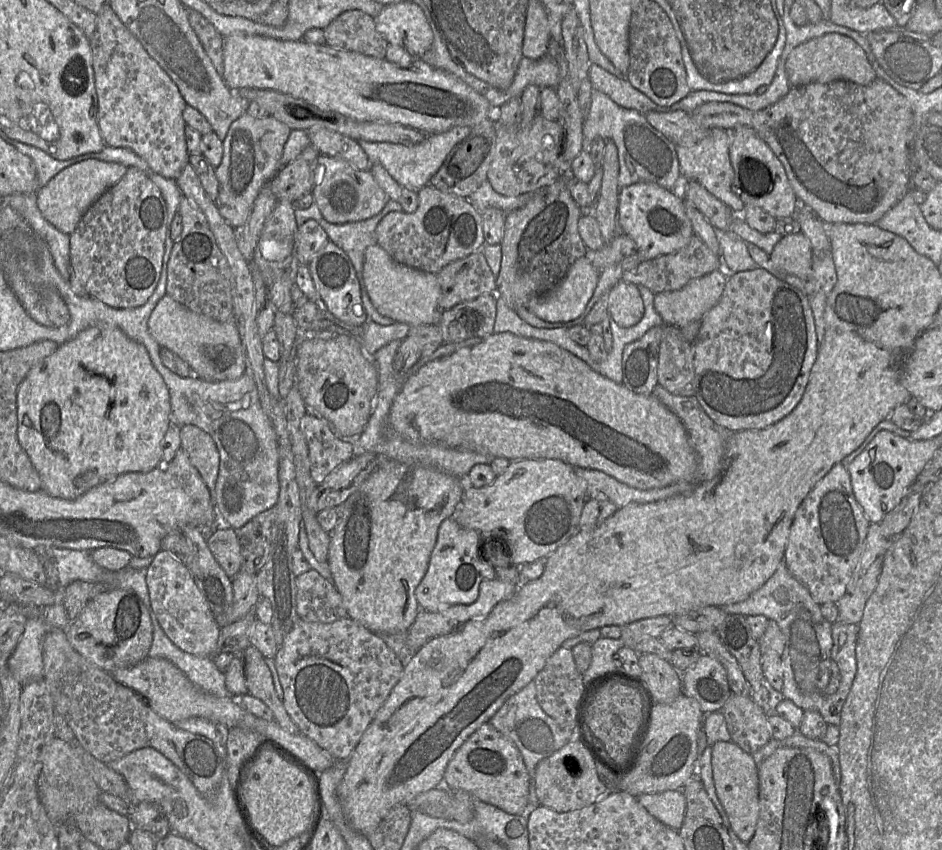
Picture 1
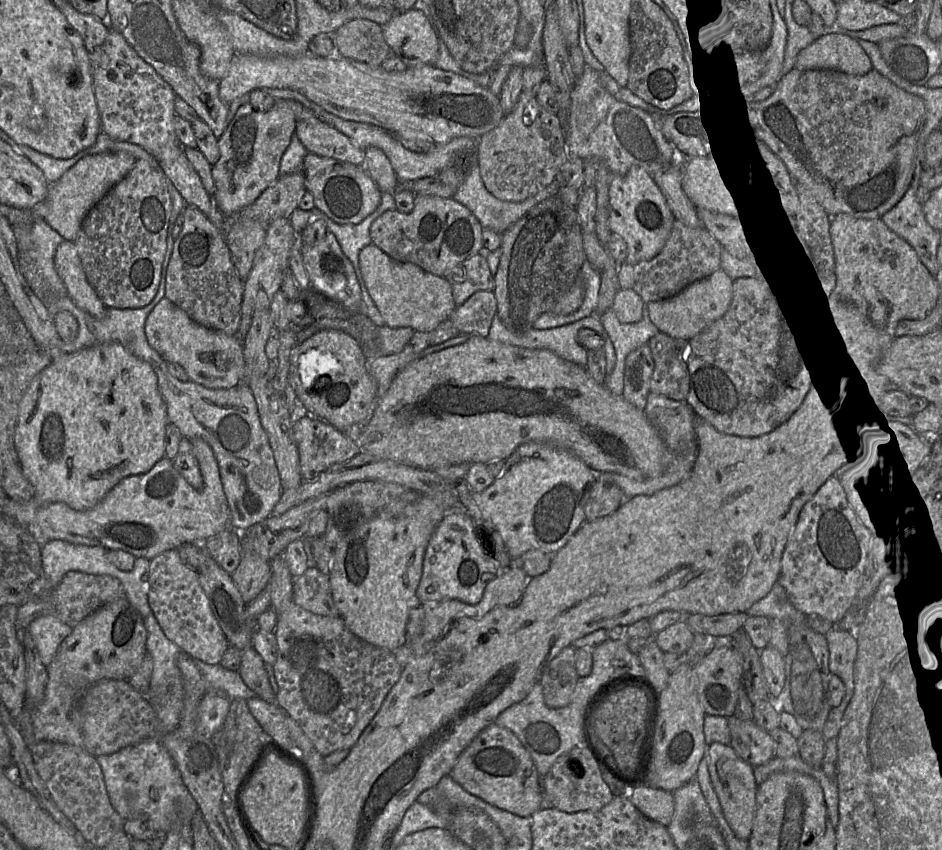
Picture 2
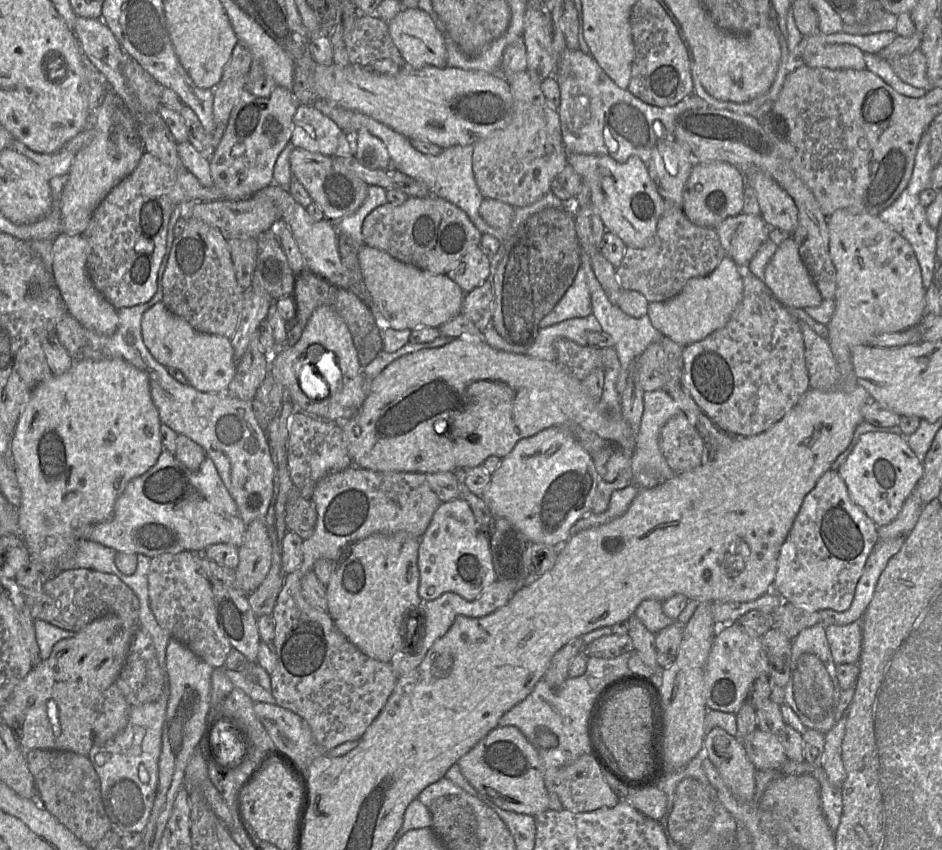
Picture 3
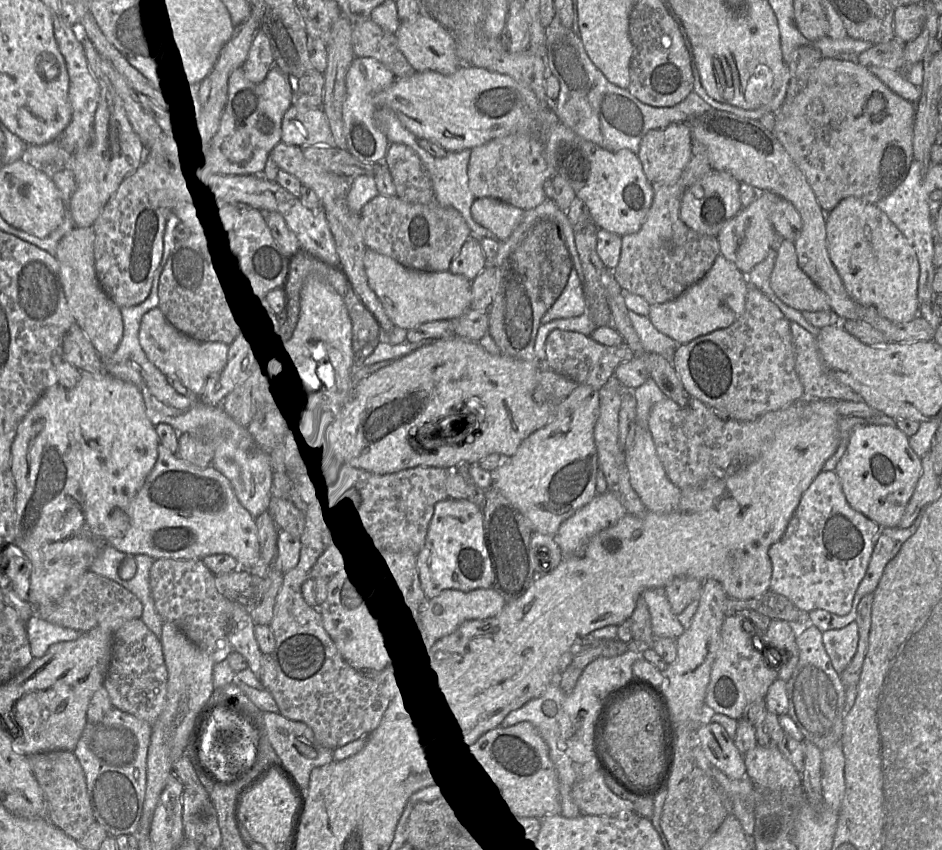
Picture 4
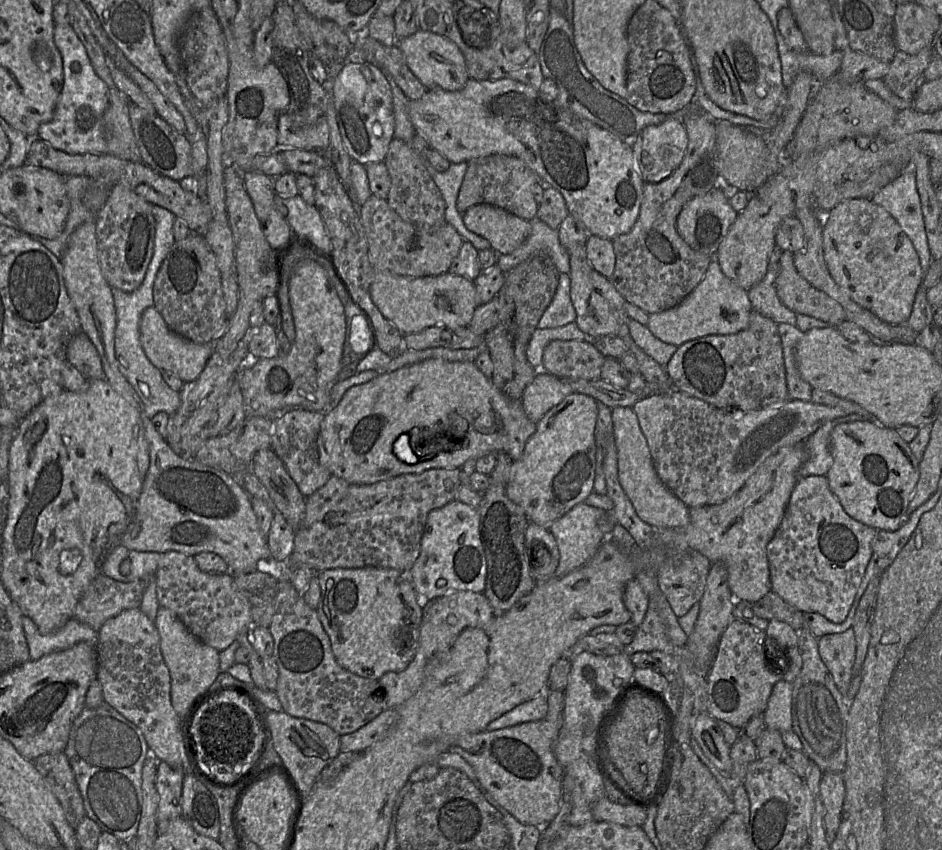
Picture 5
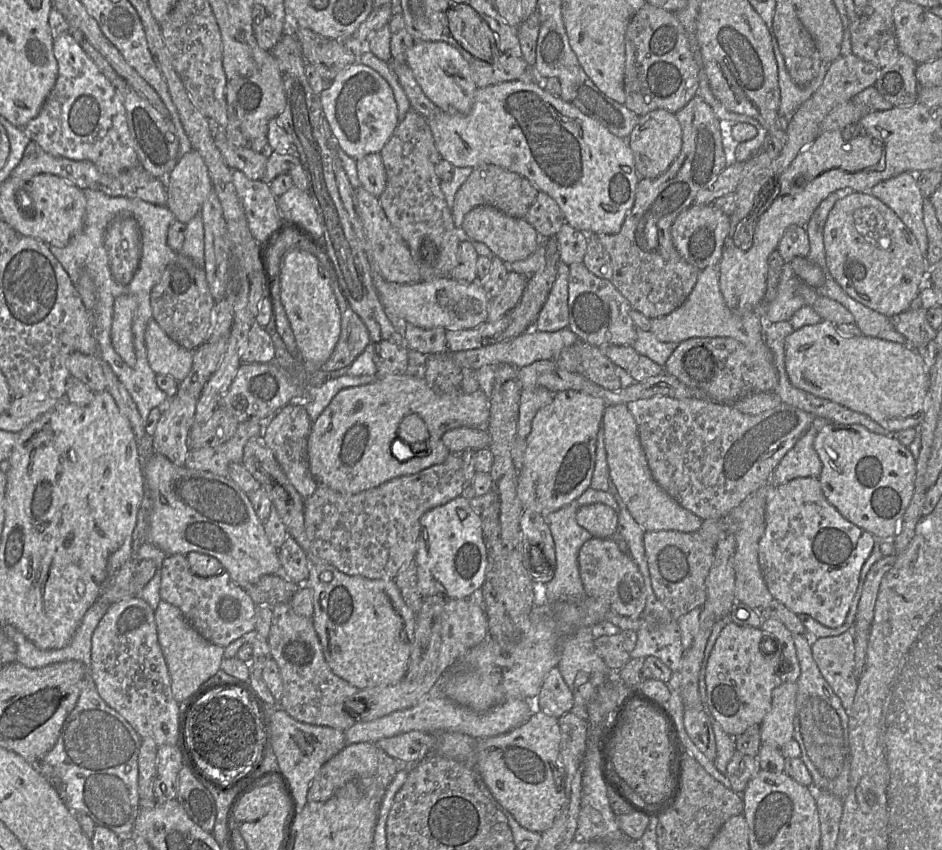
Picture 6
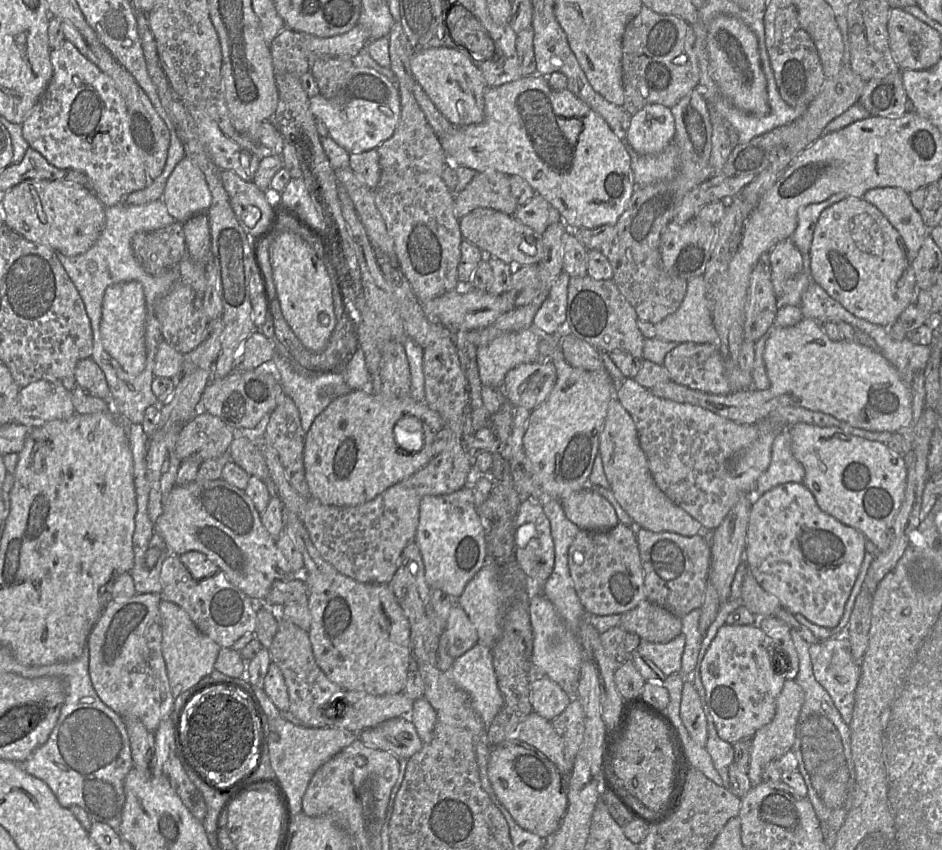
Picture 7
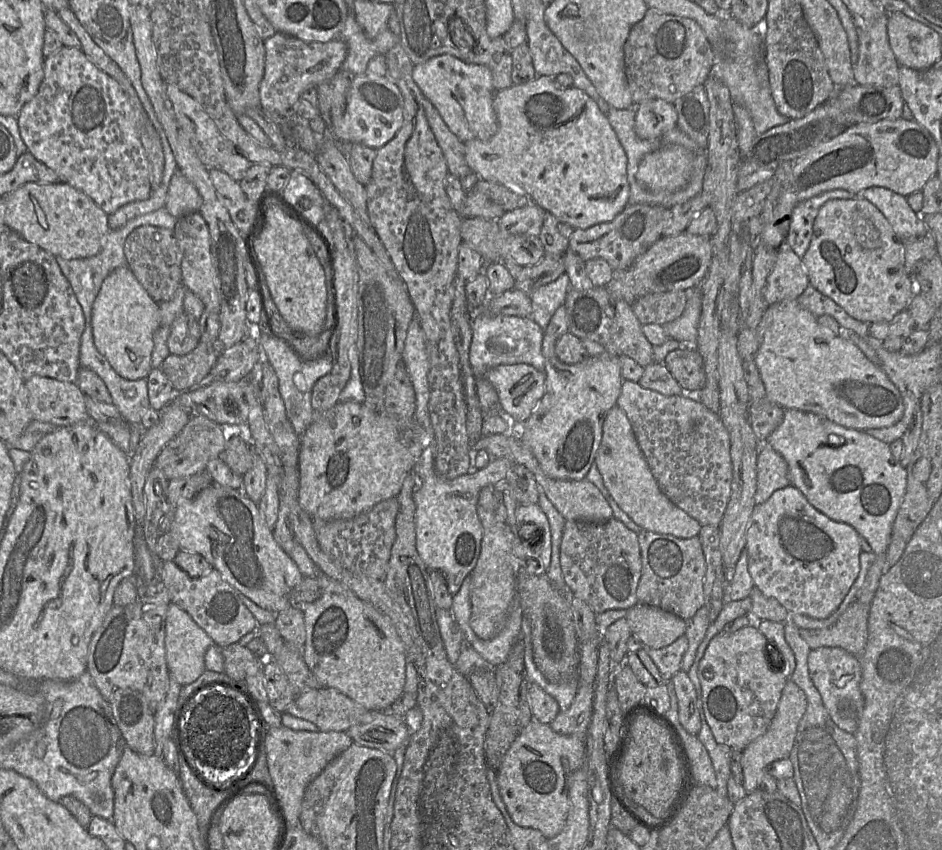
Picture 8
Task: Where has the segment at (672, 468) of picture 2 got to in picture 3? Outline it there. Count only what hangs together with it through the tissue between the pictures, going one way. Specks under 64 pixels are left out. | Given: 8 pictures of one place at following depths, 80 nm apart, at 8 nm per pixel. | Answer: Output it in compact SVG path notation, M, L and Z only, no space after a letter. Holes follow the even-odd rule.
M665 390L645 391L641 423L636 433L631 470L633 484L638 473L651 473L667 480L674 475L659 446L659 435L663 425L683 412Z

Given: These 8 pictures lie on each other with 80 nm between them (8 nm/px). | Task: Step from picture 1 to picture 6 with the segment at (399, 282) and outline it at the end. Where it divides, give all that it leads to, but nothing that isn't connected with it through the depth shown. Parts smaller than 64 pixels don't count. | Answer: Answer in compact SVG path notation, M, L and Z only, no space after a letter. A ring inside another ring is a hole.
M450 276L414 284L385 281L377 288L385 313L401 331L405 322L424 329L445 327L451 330L472 329L487 322L491 300L478 282L457 281Z

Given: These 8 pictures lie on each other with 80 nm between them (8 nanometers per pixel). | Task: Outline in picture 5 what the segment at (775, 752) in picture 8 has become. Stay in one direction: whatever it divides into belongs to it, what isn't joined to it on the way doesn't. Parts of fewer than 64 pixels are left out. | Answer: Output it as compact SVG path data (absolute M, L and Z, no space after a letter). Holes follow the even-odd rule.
M784 679L774 685L763 713L767 728L781 733L792 730L792 691L793 683Z

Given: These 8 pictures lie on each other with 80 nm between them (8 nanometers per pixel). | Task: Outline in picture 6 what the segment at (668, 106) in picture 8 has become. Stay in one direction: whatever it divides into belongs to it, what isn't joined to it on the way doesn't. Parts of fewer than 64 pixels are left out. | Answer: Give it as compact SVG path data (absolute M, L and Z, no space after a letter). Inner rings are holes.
M657 109L639 116L626 141L633 153L639 176L653 179L664 174L679 155L682 148L682 128L674 113Z

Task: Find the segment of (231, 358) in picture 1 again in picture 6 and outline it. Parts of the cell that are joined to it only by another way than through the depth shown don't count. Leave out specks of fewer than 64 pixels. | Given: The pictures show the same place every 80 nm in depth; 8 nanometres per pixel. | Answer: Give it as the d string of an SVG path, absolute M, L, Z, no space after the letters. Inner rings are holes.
M154 318L147 323L145 344L150 366L157 375L168 375L178 382L188 375L194 351L169 338Z

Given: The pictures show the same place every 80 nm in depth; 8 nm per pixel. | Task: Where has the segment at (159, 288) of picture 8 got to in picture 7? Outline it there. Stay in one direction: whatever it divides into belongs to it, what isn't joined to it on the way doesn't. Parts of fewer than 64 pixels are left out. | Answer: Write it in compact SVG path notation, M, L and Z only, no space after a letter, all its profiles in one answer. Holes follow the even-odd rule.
M175 221L171 225L148 232L139 232L132 238L134 256L143 269L151 275L159 275L177 265L186 254L183 223Z

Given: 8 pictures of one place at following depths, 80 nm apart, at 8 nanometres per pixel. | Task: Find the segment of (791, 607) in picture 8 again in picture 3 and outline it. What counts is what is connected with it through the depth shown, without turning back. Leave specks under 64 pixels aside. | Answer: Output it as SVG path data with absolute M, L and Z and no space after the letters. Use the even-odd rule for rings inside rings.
M828 470L805 496L791 530L781 546L772 590L785 602L806 612L845 612L852 604L866 560L878 540L878 526L850 499L846 484L838 472Z

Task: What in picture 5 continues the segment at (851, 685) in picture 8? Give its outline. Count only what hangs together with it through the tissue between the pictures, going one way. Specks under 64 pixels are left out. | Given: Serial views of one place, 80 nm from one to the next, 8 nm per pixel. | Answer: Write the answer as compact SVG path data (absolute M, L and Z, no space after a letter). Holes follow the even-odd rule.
M853 628L818 638L818 650L837 688L843 696L846 696L852 680L856 652Z

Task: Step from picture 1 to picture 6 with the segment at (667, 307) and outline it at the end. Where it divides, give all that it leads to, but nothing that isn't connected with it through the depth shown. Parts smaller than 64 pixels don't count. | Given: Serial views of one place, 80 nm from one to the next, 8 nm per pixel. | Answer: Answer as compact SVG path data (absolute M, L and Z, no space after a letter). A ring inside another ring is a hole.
M718 265L700 272L699 278L684 303L671 313L651 320L651 331L662 342L681 343L690 338L732 337L748 347L755 347L762 339L761 318L752 311L738 314L726 304L720 290Z

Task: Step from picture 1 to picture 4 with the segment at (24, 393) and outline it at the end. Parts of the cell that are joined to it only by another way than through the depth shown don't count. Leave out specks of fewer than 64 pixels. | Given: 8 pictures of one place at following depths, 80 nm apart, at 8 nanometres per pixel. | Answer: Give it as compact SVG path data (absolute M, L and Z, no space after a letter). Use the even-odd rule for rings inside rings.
M82 372L80 381L72 388L56 384L47 389L27 412L18 426L11 446L11 472L16 487L15 519L12 527L12 542L23 552L31 565L28 600L35 607L51 605L60 599L90 566L100 551L114 537L125 534L129 527L131 501L143 485L158 456L159 437L155 425L146 413L143 396L132 383L110 375L108 372Z

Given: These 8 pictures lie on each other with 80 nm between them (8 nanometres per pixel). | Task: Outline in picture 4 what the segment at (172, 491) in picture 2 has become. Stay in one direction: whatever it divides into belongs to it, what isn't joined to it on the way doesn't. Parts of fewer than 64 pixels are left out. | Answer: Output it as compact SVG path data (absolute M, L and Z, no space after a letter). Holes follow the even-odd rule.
M159 443L158 445L158 456L153 468L145 478L145 481L139 489L138 493L131 501L129 507L129 517L129 527L125 534L120 537L111 538L108 543L108 545L113 546L118 551L123 552L126 555L134 556L137 554L145 554L155 560L160 558L202 560L203 557L210 554L227 554L235 558L238 563L238 567L243 569L250 569L254 567L258 563L258 559L260 557L260 543L255 524L255 518L241 505L234 493L230 481L213 465L210 464L207 467L198 467L190 464L187 461L181 459L176 453L171 452L162 443Z

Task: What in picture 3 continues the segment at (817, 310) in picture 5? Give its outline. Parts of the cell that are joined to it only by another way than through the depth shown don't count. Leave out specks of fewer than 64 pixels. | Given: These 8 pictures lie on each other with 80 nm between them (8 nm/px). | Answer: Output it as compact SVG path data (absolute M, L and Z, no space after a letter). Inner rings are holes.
M792 238L777 246L765 268L764 282L772 295L787 307L816 307L823 300Z

